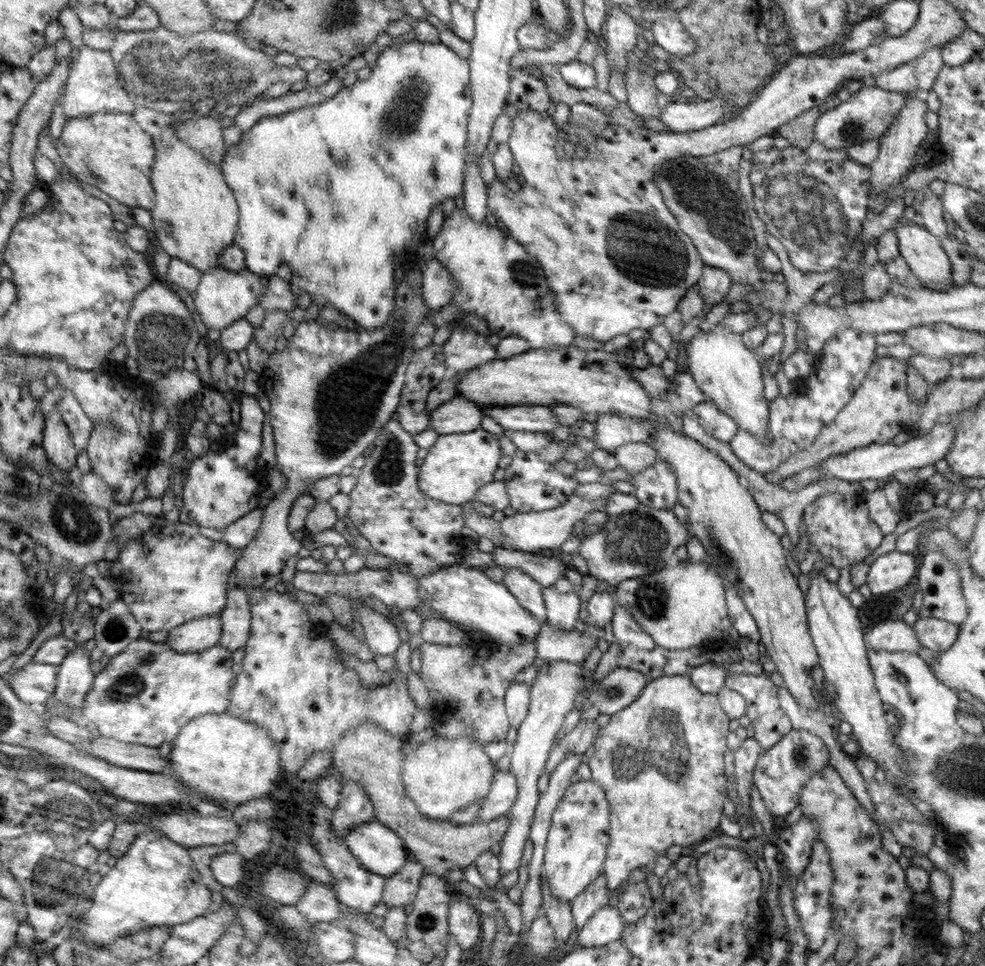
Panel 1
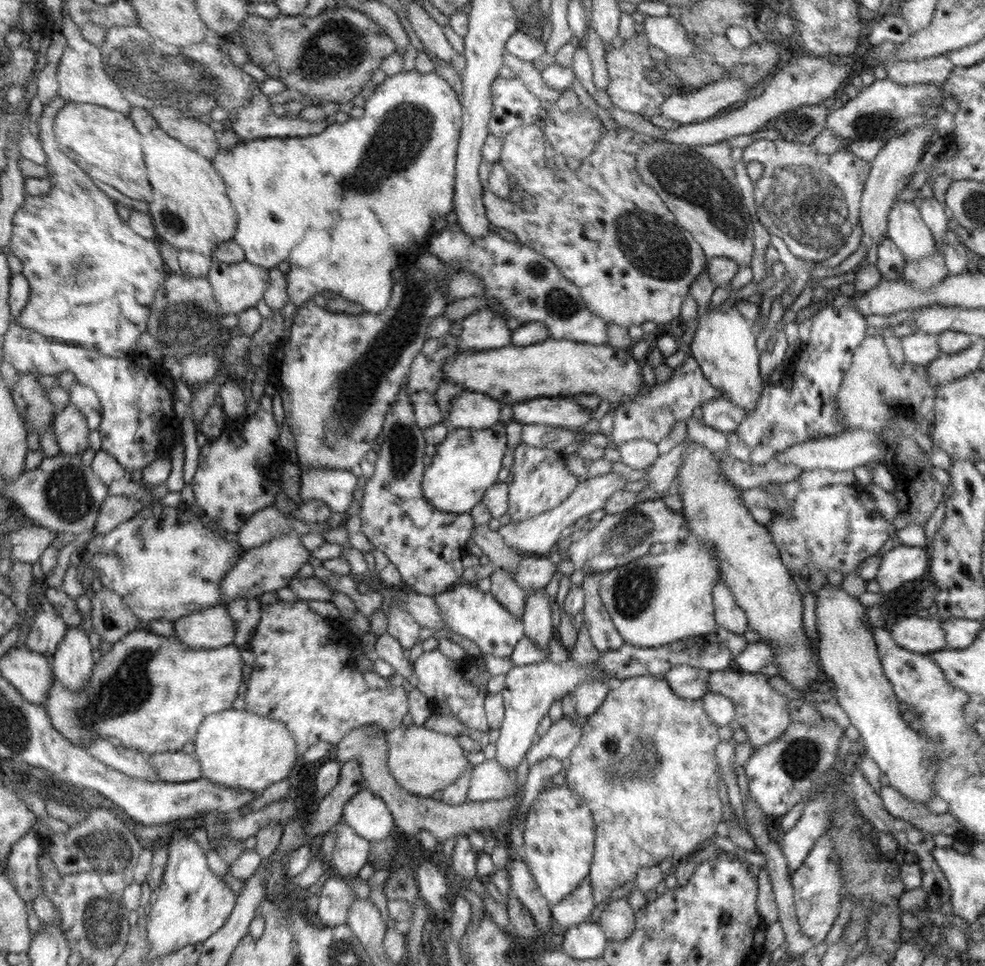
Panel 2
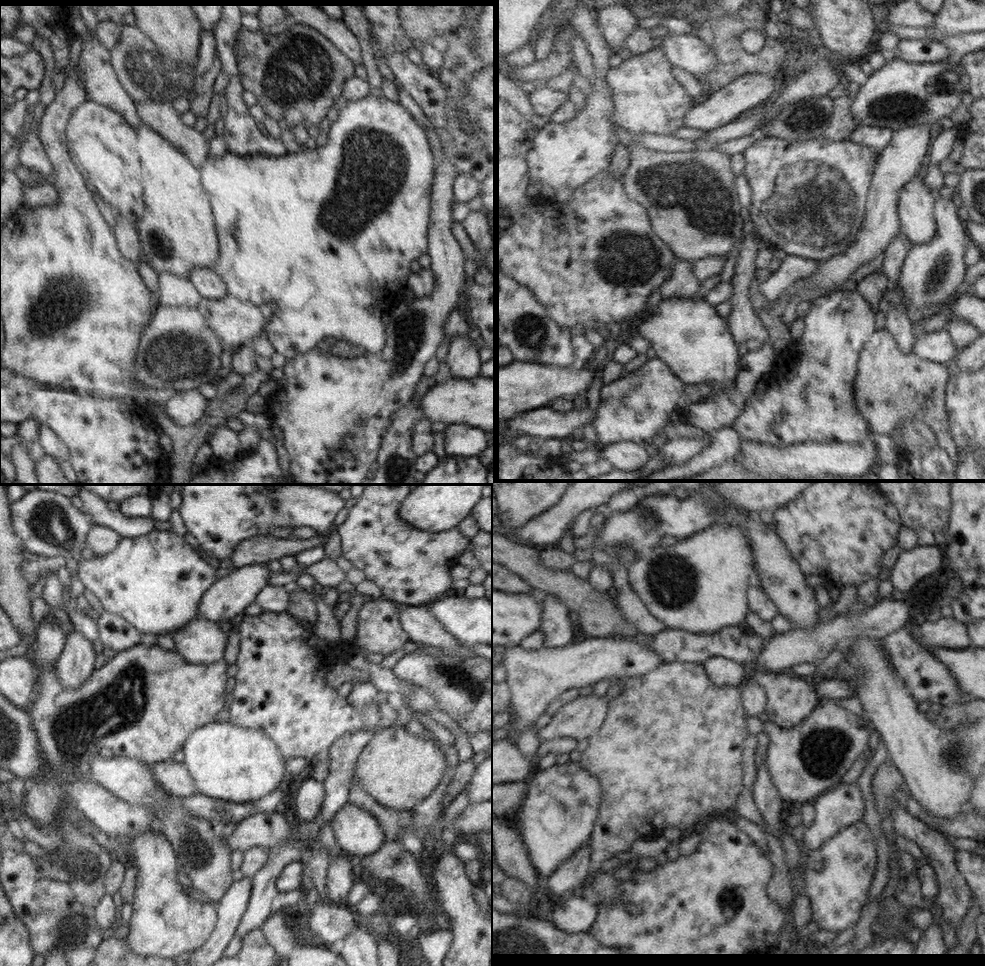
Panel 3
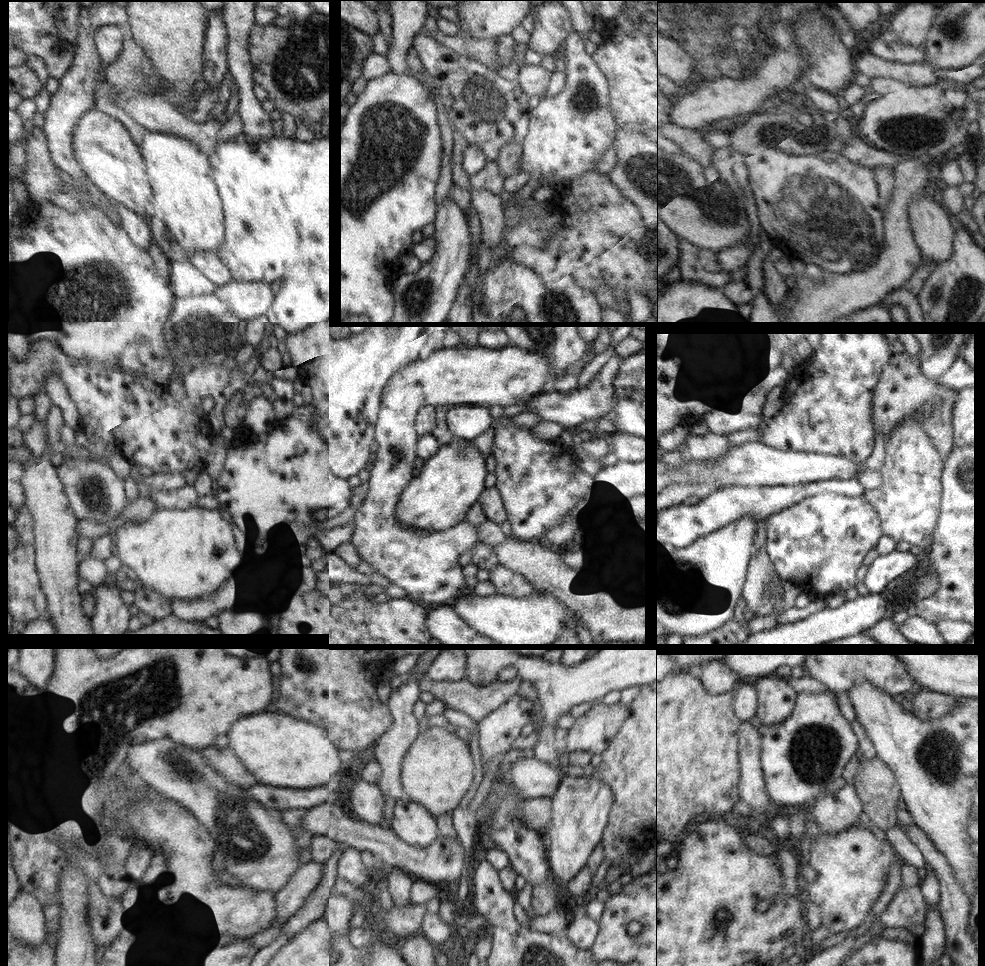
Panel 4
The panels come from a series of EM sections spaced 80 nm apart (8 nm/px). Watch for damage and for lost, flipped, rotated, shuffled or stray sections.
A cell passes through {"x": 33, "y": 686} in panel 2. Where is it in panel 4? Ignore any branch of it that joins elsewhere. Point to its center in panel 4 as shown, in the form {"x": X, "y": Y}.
{"x": 34, "y": 660}

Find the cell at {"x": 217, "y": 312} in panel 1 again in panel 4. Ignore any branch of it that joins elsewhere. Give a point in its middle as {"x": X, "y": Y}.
{"x": 246, "y": 300}

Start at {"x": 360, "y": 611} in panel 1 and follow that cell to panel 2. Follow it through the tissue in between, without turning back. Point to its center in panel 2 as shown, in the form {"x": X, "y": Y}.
{"x": 388, "y": 649}

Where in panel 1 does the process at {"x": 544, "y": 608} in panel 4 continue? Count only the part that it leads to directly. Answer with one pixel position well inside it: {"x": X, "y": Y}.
{"x": 463, "y": 593}

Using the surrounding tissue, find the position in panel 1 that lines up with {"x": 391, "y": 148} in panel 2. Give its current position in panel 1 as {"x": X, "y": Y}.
{"x": 395, "y": 116}

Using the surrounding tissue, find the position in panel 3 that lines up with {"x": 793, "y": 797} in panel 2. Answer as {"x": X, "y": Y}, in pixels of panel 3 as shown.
{"x": 810, "y": 789}

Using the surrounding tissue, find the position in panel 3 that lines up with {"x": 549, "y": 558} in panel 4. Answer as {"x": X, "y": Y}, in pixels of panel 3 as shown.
{"x": 538, "y": 555}

